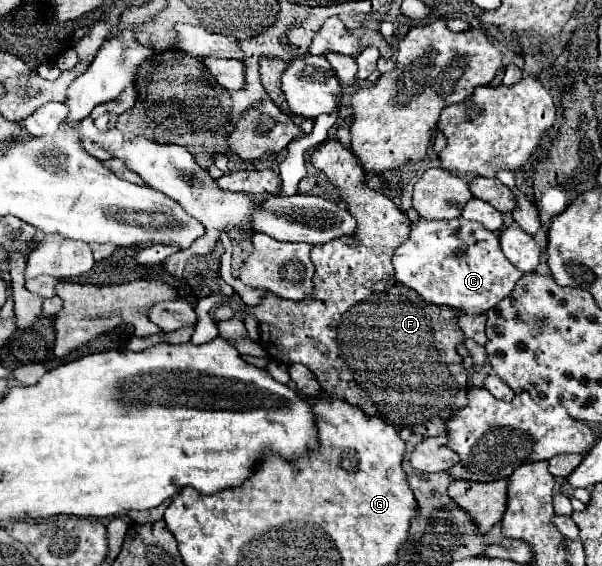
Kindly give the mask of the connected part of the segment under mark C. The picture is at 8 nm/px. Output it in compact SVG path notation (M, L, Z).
M418 220L412 224L410 238L398 246L392 258L396 278L416 290L430 304L446 304L468 314L480 314L506 298L522 272L504 256L498 236L478 222L454 220Z

